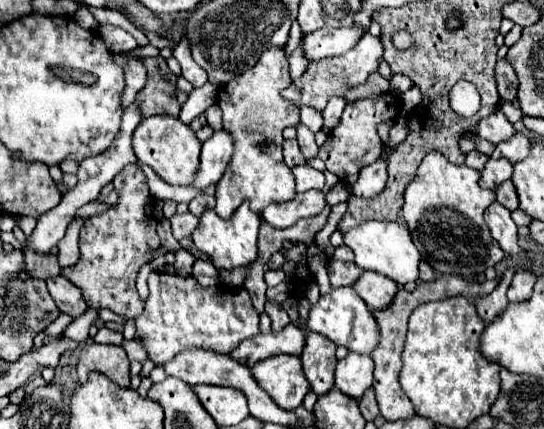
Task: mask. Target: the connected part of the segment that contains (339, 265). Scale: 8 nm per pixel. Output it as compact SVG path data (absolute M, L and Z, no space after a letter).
M330 259L328 263L328 275L330 275L330 283L332 287L340 287L340 285L352 285L358 275L362 273L360 267L356 267L354 263L344 263L338 259Z

